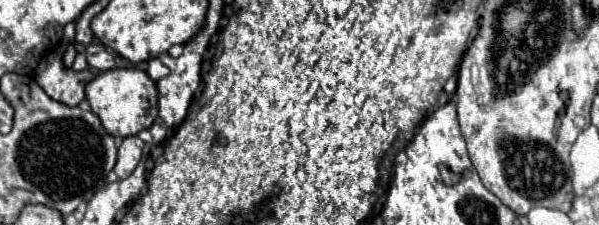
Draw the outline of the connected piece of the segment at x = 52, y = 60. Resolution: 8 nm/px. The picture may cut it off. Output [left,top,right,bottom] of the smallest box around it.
[36,52,94,106]

